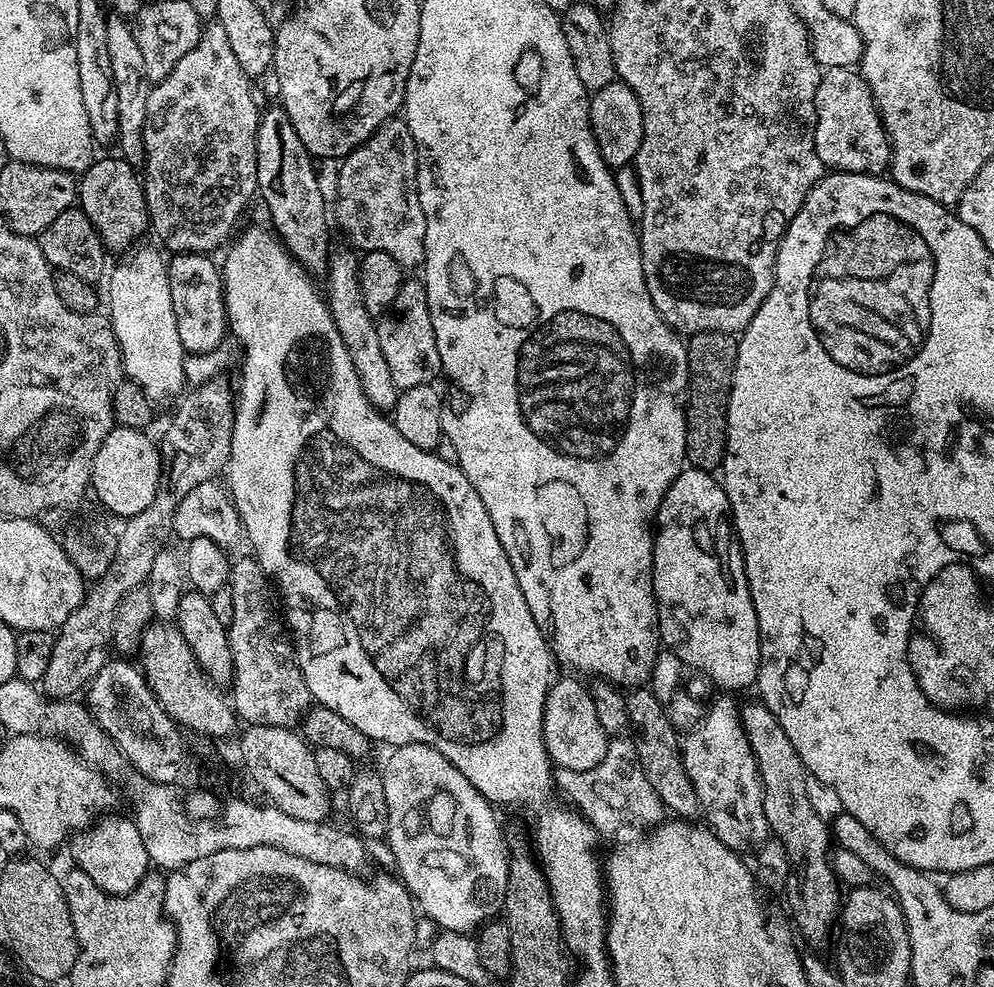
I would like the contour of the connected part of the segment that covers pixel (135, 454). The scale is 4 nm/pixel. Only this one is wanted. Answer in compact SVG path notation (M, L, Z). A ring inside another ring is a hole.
M113 426L102 446L98 446L98 454L94 454L91 491L96 491L102 507L109 508L119 518L146 510L146 506L150 506L150 501L154 499L154 490L158 490L160 449L157 441L151 440L148 434L138 428Z

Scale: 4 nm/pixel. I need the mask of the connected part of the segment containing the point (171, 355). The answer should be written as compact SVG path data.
M138 248L131 254L125 255L121 259L125 260L113 270L112 277L110 277L111 272L107 277L109 280L106 316L120 347L125 377L133 380L147 394L153 405L160 406L167 400L175 401L185 391L184 359L186 359L186 353L178 338L178 321L174 318L174 298L170 298L170 278L165 257L160 257L152 248Z

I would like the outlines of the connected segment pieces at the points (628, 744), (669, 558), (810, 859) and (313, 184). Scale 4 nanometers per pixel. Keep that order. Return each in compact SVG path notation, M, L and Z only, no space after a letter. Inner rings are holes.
M612 738L608 741L606 758L585 772L564 772L564 788L576 795L575 803L587 819L599 822L612 816L612 808L624 820L640 820L644 830L651 830L665 819L663 802L654 794L654 786L642 770L642 762L636 756L636 745L628 738ZM580 803L580 804L579 804Z
M691 466L685 467L674 478L674 482L666 490L666 494L662 498L660 503L660 509L656 511L656 518L654 521L654 539L652 541L652 585L654 586L654 594L656 595L656 605L658 606L658 618L660 619L660 638L663 647L669 652L678 654L678 658L689 669L697 668L704 676L709 676L714 683L720 688L752 688L756 682L756 675L760 669L760 627L758 626L758 614L754 614L754 602L750 598L750 586L748 585L748 579L746 578L746 570L744 569L744 555L740 552L740 542L736 538L736 533L732 527L732 509L728 506L728 496L724 492L723 483L713 473L703 472L701 468L694 468Z
M763 702L743 705L740 721L750 742L750 750L756 759L758 774L762 782L762 806L766 810L769 833L786 846L790 862L788 875L788 908L796 919L796 928L812 944L820 944L828 935L833 935L838 924L842 903L842 885L832 869L830 855L830 824L820 817L818 809L808 797L810 777L798 750L786 738L786 730L778 723L778 718L770 714Z
M282 106L264 108L260 113L260 125L256 135L256 157L258 158L258 189L259 199L264 199L268 207L271 227L274 229L285 248L313 277L320 278L328 271L328 224L330 228L330 212L324 209L324 192L320 189L320 180L316 177L313 157L308 155L306 146L302 146L302 138L298 138L298 130L290 122L286 110Z

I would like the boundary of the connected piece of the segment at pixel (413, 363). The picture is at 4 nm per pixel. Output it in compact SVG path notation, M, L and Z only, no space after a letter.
M405 279L404 285L398 290L398 296L394 298L391 311L391 315L379 321L378 342L382 342L382 354L386 358L386 366L390 366L390 378L394 378L394 386L397 390L403 390L433 383L437 379L435 376L441 375L440 355L438 342L434 338L434 322L430 322L430 306L423 279Z

